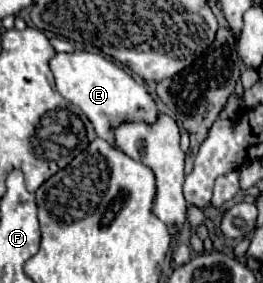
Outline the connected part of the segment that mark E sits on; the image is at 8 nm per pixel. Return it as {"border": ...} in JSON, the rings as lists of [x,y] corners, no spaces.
{"border":[[[71,51],[71,53],[55,53],[49,61],[49,67],[55,77],[57,91],[77,105],[93,123],[93,129],[97,137],[107,139],[113,145],[111,137],[111,125],[119,125],[123,121],[155,121],[157,117],[157,105],[151,99],[151,95],[141,87],[125,69],[121,69],[117,63],[107,59],[101,53],[91,51]]]}

